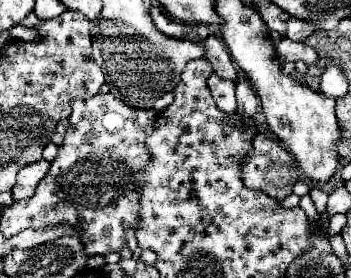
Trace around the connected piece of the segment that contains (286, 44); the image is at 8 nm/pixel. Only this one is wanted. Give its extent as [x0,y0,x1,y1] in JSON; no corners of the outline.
[274,34,318,64]

